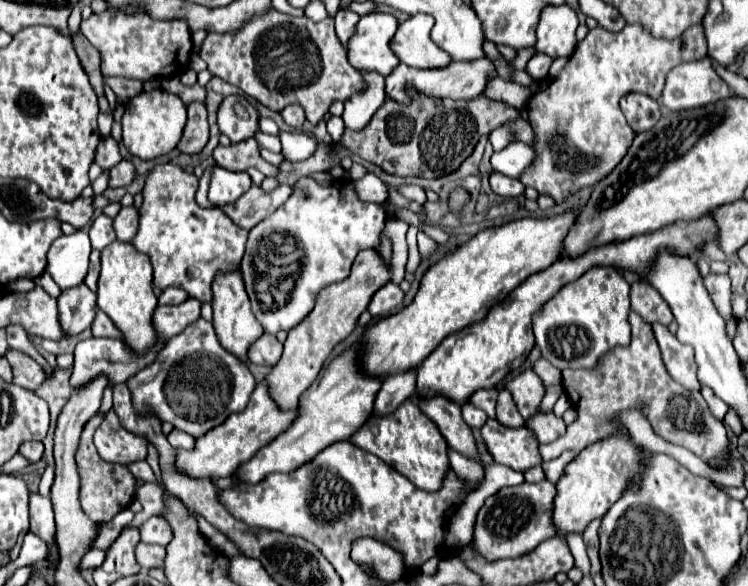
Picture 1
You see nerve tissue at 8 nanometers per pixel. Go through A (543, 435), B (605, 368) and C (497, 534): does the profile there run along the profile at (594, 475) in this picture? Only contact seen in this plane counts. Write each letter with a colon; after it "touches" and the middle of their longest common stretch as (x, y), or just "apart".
A: apart
B: touches (605, 439)
C: touches (552, 511)

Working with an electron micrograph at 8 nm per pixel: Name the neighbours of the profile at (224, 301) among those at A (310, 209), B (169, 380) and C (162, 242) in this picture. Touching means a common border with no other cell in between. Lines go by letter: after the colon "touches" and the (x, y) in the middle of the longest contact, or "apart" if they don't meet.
A: touches (258, 322)
B: touches (225, 347)
C: touches (214, 278)

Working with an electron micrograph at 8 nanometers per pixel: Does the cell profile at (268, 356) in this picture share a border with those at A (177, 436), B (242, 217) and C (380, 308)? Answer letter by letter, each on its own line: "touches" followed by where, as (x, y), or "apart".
A: apart
B: apart
C: apart

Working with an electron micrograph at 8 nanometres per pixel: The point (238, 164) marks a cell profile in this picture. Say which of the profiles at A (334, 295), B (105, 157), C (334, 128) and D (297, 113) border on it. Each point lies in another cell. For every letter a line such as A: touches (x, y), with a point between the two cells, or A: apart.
A: apart
B: apart
C: apart
D: apart

